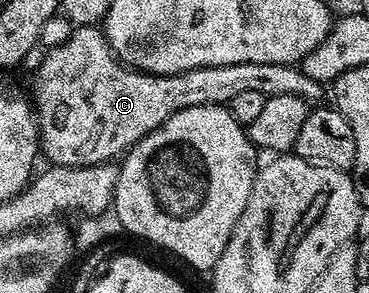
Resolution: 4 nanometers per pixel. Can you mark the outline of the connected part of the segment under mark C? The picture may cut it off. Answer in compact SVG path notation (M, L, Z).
M97 26L74 27L71 32L63 43L56 44L39 61L38 72L34 75L32 106L38 121L40 151L56 167L91 167L97 163L117 160L144 136L152 133L152 129L164 125L164 121L168 121L168 117L180 109L192 109L196 105L209 103L229 105L232 97L237 97L239 93L264 93L267 99L300 97L315 101L324 91L323 84L308 77L301 66L293 63L244 61L240 65L197 67L175 75L149 75L147 71L135 71L120 62L110 50L105 34Z

